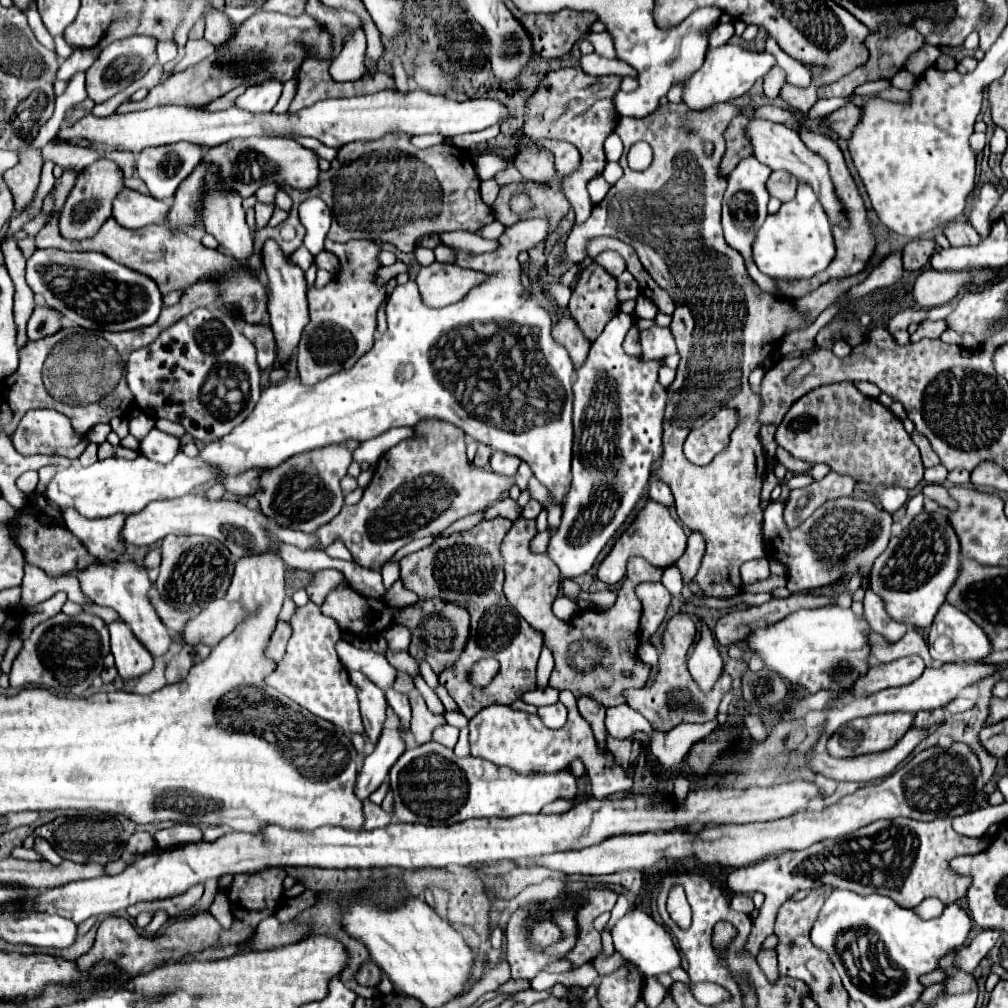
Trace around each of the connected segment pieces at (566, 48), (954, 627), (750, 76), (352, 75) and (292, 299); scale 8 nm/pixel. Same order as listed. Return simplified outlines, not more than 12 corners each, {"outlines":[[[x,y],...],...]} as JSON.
{"outlines":[[[511,11],[533,53],[563,57],[579,43],[593,13]],[[943,603],[927,645],[937,663],[979,661],[989,639]],[[733,43],[711,49],[683,103],[705,111],[745,95],[773,55]],[[355,29],[331,61],[333,81],[365,77],[365,33]],[[267,241],[273,369],[287,363],[309,323],[307,285],[277,243]]]}

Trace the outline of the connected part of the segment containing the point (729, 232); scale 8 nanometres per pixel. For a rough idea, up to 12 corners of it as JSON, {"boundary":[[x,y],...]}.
{"boundary":[[747,157],[729,175],[725,241],[753,261],[771,169]]}

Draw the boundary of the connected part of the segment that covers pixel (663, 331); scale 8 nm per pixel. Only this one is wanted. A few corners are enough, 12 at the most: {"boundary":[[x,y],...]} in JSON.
{"boundary":[[667,327],[639,333],[641,359],[661,361],[677,353]]}

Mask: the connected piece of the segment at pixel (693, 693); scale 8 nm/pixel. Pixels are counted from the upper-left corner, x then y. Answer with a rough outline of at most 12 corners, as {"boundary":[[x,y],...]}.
{"boundary":[[685,613],[671,617],[657,679],[625,691],[625,705],[659,731],[711,721],[731,687],[723,673],[709,693],[689,675],[697,635]]}

